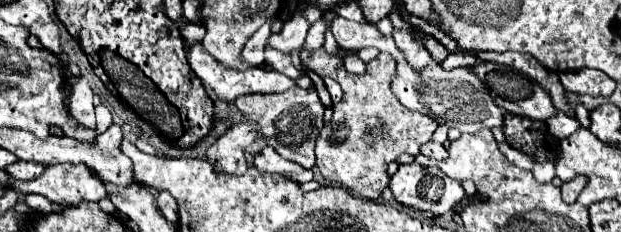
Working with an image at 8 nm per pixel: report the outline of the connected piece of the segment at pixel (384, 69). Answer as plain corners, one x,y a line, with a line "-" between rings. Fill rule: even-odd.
325,49
303,51
299,57
303,67
317,73
319,77
335,79
343,87
343,101
333,107
333,119
321,129
315,145
317,167
321,175
329,183
343,185
363,199
379,199
379,195
389,183
387,165
401,153
419,155
421,145
431,141
431,135
437,129
437,121
423,113
409,111
393,95
391,81
397,75
397,69
395,59
389,53
379,53
375,61
369,61
365,75
349,73
345,65
339,63
337,57
331,57
-
369,129
375,129
383,137
377,147
367,145
361,139
363,133

